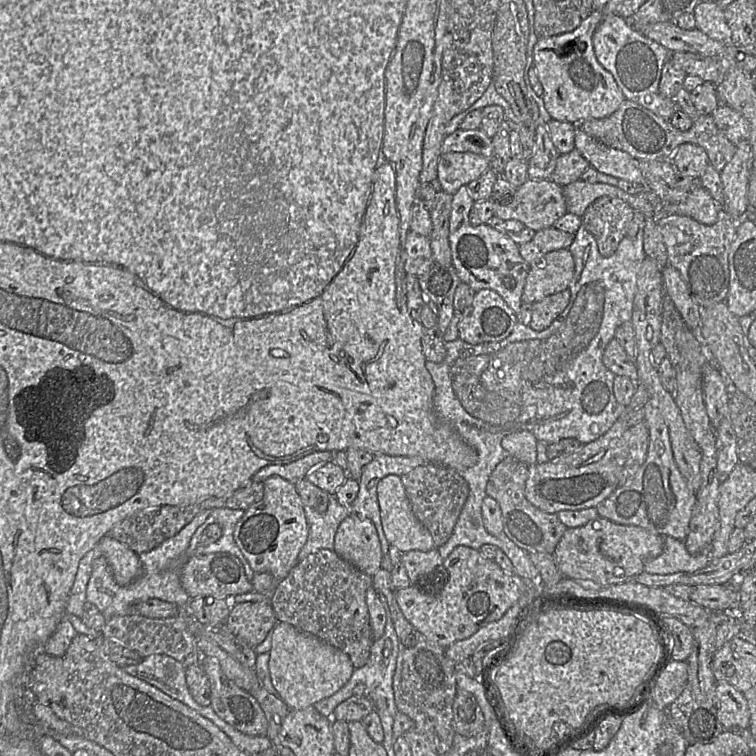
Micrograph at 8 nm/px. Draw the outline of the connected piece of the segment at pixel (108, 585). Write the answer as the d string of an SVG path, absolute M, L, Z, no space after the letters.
M218 507L202 511L176 535L166 539L154 549L138 554L142 573L128 585L120 585L115 581L111 567L104 556L96 558L93 561L91 576L86 588L87 601L95 605L106 619L116 615L132 614L131 606L151 598L174 603L180 608L184 608L191 598L181 584L180 572L188 559L196 554L195 549L189 551L192 536L214 509L218 509Z

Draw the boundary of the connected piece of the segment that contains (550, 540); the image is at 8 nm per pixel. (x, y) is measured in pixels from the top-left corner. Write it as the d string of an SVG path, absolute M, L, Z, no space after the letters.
M508 456L491 473L486 485L486 495L498 502L502 512L503 533L510 541L527 552L552 554L568 528L557 514L542 511L526 499L525 485L528 475L529 465Z

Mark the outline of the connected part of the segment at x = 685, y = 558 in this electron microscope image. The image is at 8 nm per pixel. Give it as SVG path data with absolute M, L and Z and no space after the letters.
M664 537L663 552L648 561L644 571L650 574L667 575L678 572L694 572L706 567L712 561L710 546L699 554L690 554L684 541Z

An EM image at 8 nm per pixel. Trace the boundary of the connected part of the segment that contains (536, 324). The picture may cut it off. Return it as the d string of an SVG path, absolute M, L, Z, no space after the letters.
M564 290L545 297L531 304L529 326L533 330L547 329L553 321L565 310L570 301L570 291Z

